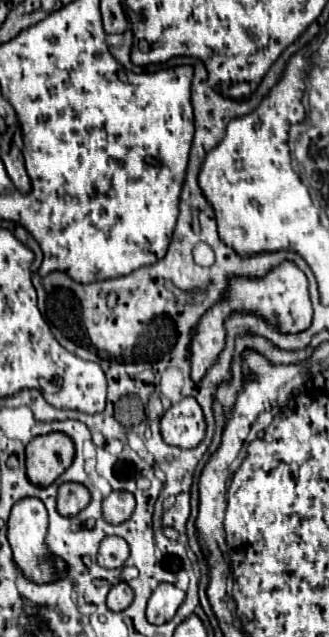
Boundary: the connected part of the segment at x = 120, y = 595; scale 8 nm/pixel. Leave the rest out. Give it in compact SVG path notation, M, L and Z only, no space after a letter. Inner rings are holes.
M125 581L113 585L109 595L107 595L107 607L111 611L123 611L131 605L131 601L133 601L133 591Z

